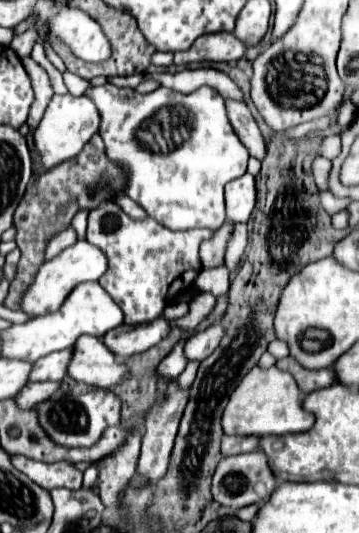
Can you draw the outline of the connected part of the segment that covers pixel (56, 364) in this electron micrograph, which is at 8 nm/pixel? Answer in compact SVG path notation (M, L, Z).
M65 348L65 350L59 350L55 354L49 354L45 358L39 358L35 362L35 370L31 372L31 382L35 380L57 380L61 382L65 376L67 376L67 368L71 364L71 358L73 358L73 352L75 348Z

